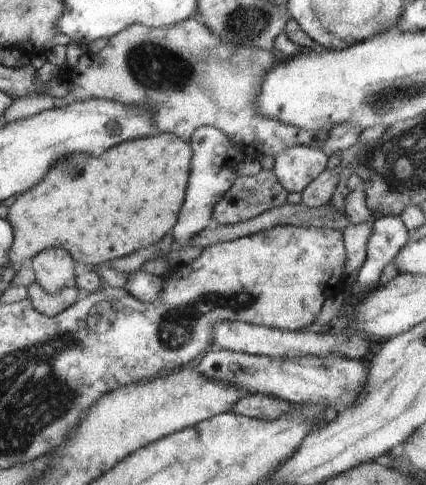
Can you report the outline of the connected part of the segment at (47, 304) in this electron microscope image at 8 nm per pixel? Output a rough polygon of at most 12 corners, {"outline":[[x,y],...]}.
{"outline":[[37,282],[28,290],[33,308],[49,317],[91,294],[76,287],[48,294]]}

